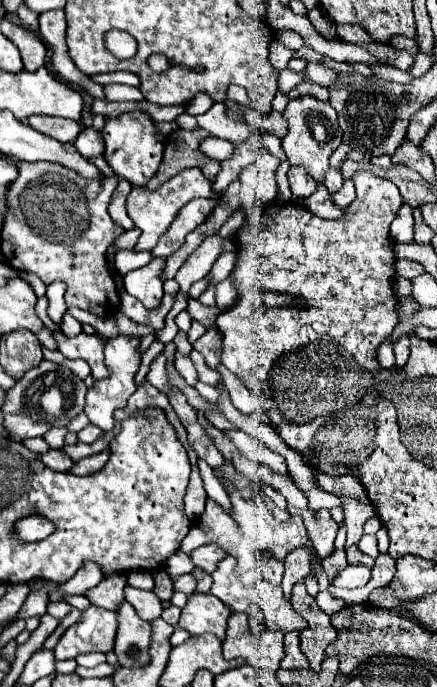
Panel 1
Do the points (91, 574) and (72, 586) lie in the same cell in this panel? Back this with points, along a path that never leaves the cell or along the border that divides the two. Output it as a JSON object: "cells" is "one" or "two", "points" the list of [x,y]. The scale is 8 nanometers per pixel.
{"cells":"one","points":[[82,584]]}

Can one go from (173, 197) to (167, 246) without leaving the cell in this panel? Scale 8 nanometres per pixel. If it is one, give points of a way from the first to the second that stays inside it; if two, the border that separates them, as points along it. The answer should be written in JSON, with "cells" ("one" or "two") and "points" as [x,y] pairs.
{"cells":"two","points":[[151,251],[159,243],[162,235],[166,235],[166,231],[170,228],[170,225],[178,216],[183,206],[186,206],[195,198],[218,199]]}

